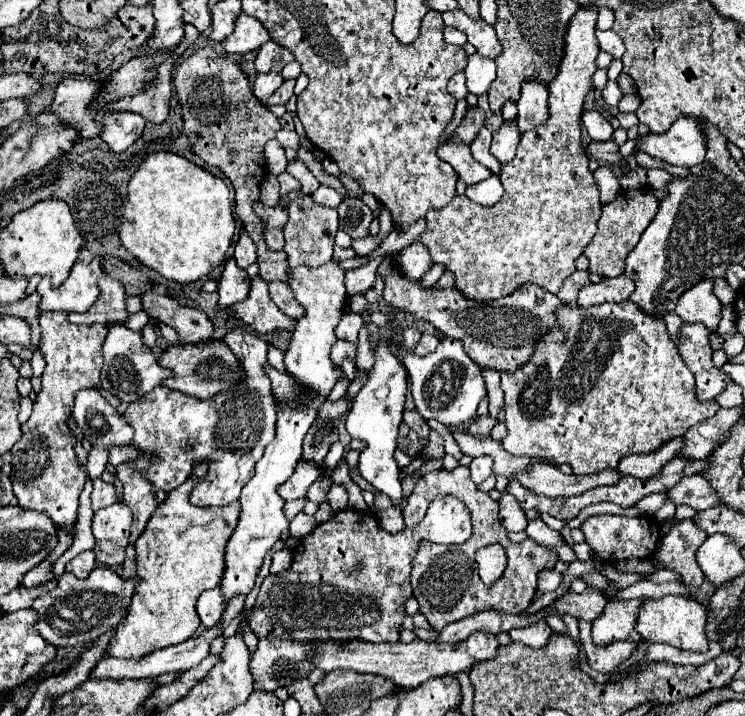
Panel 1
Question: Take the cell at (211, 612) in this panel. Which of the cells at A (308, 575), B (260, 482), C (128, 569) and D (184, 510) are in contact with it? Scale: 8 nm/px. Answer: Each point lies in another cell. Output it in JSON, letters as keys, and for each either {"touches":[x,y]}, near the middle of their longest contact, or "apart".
{"A":"apart","B":{"touches":[223,593]},"C":"apart","D":{"touches":[197,600]}}

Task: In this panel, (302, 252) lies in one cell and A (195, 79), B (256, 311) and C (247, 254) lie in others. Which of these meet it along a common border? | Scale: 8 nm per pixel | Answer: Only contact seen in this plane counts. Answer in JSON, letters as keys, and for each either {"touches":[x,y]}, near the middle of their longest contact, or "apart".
{"A":{"touches":[286,257]},"B":"apart","C":"apart"}

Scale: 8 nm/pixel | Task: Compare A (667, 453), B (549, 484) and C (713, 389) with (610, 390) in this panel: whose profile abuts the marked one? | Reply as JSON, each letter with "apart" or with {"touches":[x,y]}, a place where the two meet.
{"A":{"touches":[648,452]},"B":{"touches":[594,471]},"C":{"touches":[694,378]}}

